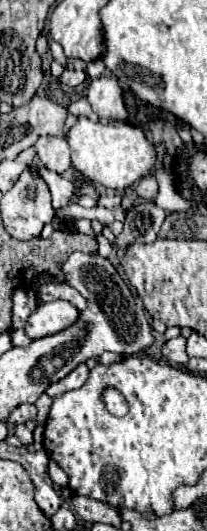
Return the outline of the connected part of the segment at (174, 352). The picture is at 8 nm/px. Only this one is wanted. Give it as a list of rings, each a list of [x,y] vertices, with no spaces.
[[[175,337],[175,339],[169,339],[163,347],[161,347],[161,353],[163,357],[167,357],[169,363],[175,363],[175,365],[187,365],[187,351],[185,351],[185,337]]]

